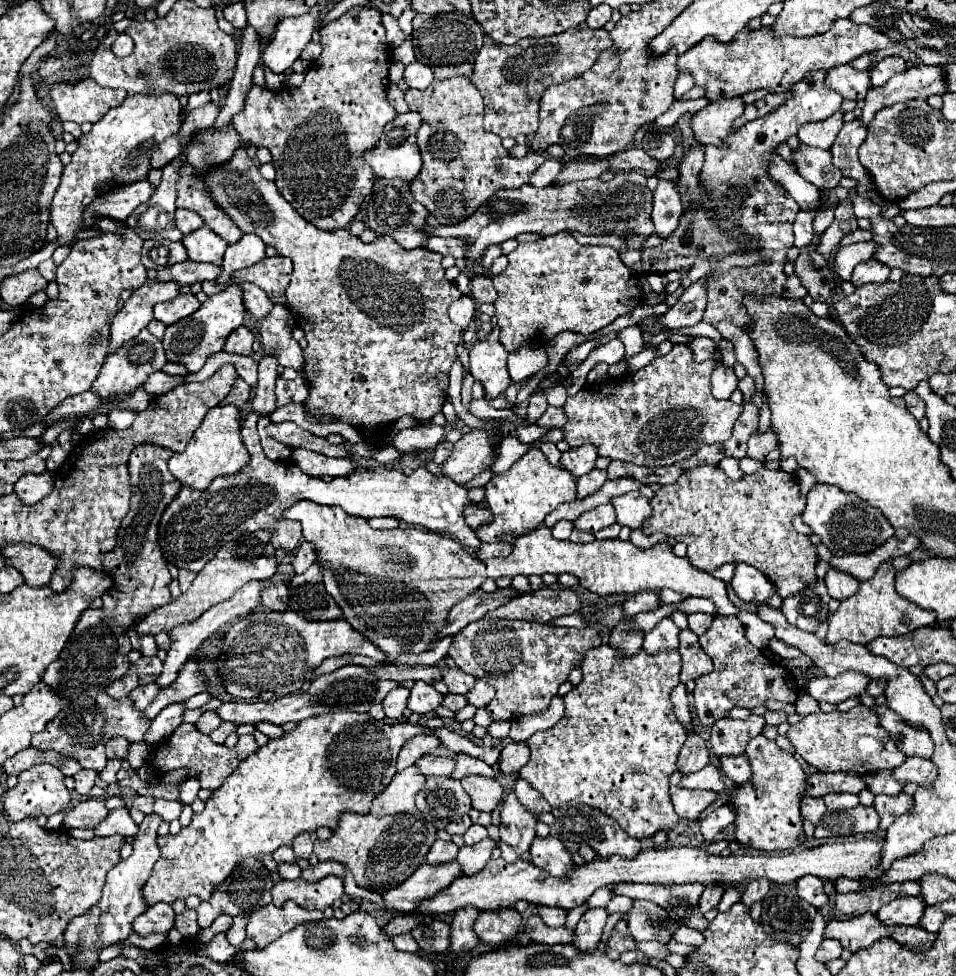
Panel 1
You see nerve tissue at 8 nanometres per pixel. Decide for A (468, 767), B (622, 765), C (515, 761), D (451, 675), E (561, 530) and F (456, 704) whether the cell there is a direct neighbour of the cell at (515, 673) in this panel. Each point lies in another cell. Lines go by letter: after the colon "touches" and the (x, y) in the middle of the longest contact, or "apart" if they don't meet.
A: apart
B: touches (587, 651)
C: apart
D: touches (468, 673)
E: apart
F: apart

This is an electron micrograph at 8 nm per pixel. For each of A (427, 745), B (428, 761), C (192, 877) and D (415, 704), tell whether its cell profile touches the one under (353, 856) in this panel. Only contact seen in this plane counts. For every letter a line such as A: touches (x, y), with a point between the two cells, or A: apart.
A: touches (406, 767)
B: touches (419, 770)
C: touches (369, 808)
D: apart

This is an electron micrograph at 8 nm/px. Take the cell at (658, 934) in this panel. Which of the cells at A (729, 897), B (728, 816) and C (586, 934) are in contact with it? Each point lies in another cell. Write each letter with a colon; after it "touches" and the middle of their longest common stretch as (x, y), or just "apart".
A: apart
B: apart
C: apart

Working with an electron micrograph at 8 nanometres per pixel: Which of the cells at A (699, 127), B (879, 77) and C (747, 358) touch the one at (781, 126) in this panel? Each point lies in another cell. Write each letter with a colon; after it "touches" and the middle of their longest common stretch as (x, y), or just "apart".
A: touches (721, 144)
B: apart
C: touches (732, 322)

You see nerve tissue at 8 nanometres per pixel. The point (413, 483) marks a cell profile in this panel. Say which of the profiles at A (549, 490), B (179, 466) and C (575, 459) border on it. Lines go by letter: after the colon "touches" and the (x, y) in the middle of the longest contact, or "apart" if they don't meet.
A: touches (478, 537)
B: touches (229, 474)
C: apart

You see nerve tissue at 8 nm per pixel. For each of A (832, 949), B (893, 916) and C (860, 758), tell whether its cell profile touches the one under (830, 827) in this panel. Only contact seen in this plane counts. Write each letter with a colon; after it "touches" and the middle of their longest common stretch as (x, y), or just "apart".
A: apart
B: apart
C: apart

